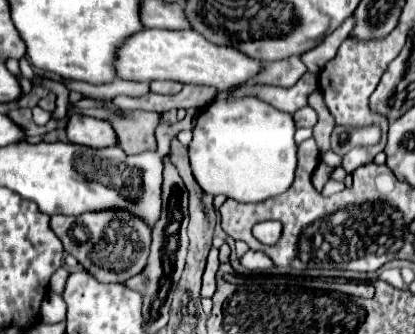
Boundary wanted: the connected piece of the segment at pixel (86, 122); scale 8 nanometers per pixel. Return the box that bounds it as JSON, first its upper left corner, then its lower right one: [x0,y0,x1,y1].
[67,114,117,148]

